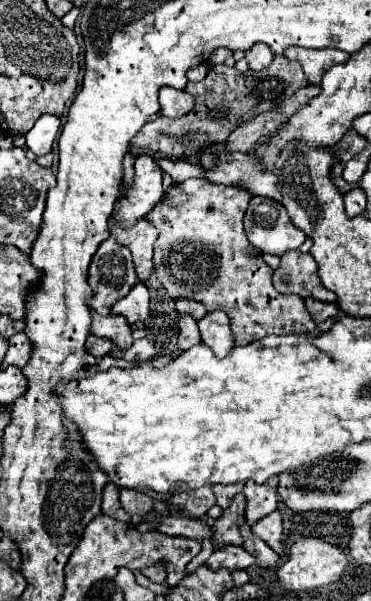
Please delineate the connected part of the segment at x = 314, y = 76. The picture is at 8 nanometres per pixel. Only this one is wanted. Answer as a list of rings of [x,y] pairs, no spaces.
[[[288,47],[284,51],[284,57],[292,59],[292,61],[298,61],[302,65],[302,69],[304,69],[310,83],[320,83],[322,75],[332,65],[348,61],[348,53],[338,51],[334,47],[330,47],[330,49],[314,49],[314,51],[304,49],[304,47]]]

